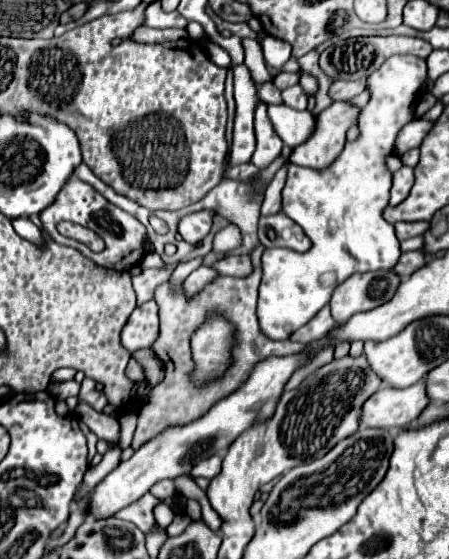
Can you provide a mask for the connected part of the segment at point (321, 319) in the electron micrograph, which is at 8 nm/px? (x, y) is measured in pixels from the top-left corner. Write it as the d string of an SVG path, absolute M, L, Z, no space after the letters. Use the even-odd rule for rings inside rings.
M258 244L252 250L252 266L254 266L252 274L248 274L244 278L216 276L210 284L206 284L192 298L186 296L184 284L180 284L178 290L174 290L170 286L170 282L156 286L154 300L160 306L160 334L158 334L156 342L152 344L152 352L162 360L166 376L158 386L154 386L150 390L148 398L144 400L144 404L138 412L138 428L134 432L134 442L132 442L134 450L138 450L142 444L146 444L148 440L156 438L160 432L164 432L172 426L186 426L186 424L198 420L200 416L204 416L216 402L220 402L222 398L236 392L248 380L248 376L252 374L252 368L258 362L268 360L272 356L302 354L306 350L308 342L322 338L334 326L338 326L338 322L330 316L330 308L324 306L308 324L304 324L300 330L296 330L290 336L290 340L296 340L296 342L288 344L288 342L278 342L278 340L270 340L268 336L264 336L258 326L258 318L256 318L256 300L258 300L258 286L260 286L262 268L260 268L260 256L254 256L254 254L262 254L262 252L264 252L262 244ZM210 310L222 312L238 328L238 334L236 334L238 346L234 350L234 366L230 366L230 372L226 372L226 376L222 376L222 382L212 382L210 386L206 386L206 390L190 390L190 382L186 382L186 374L190 374L190 348L188 348L190 344L188 342L190 342L192 330L200 322L204 322L206 312L210 312Z

